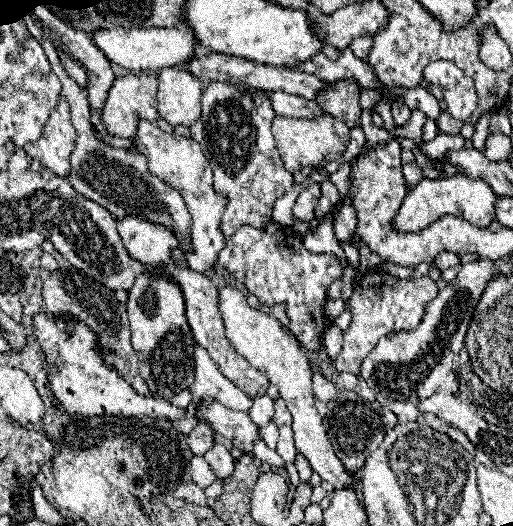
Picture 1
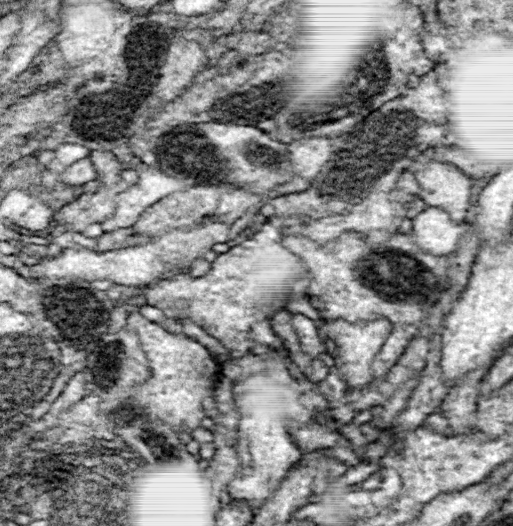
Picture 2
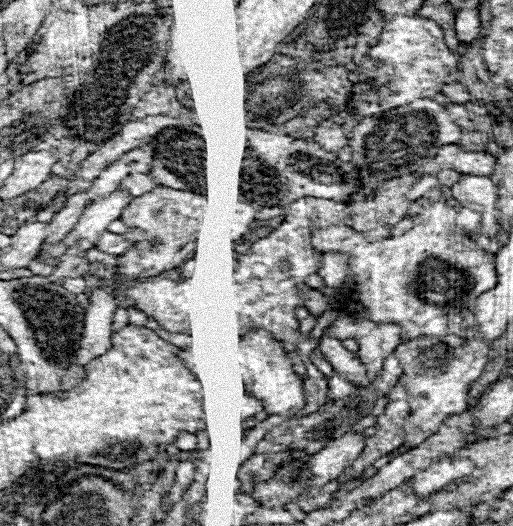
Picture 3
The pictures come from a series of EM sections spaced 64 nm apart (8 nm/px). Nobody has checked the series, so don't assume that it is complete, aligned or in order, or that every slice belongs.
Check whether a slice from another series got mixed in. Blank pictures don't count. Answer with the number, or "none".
none

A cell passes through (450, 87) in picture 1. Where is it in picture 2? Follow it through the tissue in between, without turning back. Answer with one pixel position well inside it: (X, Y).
(367, 504)

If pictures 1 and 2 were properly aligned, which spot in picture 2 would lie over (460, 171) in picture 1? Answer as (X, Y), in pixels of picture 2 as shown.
(288, 484)

